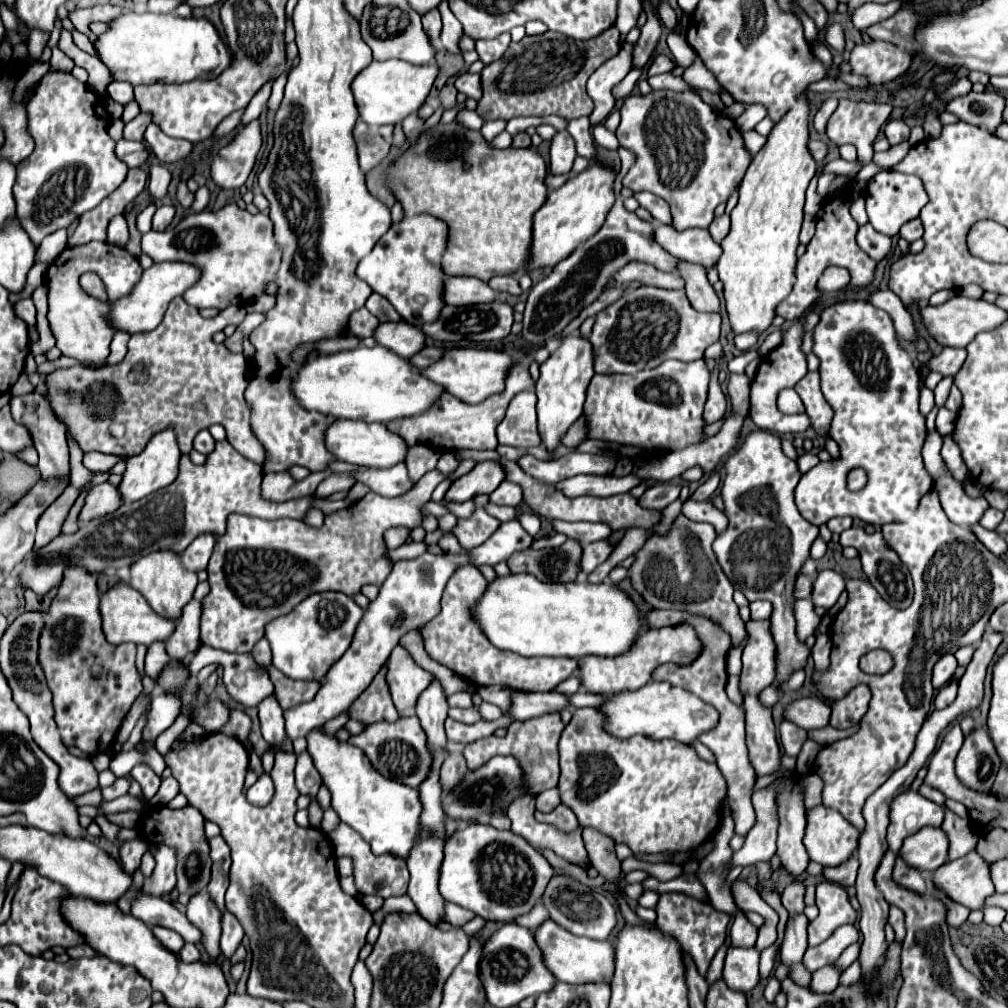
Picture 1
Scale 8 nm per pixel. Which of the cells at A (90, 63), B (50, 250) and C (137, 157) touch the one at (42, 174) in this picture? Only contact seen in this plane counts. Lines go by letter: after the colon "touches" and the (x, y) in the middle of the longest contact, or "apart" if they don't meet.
A: touches (95, 91)
B: touches (49, 234)
C: touches (119, 157)

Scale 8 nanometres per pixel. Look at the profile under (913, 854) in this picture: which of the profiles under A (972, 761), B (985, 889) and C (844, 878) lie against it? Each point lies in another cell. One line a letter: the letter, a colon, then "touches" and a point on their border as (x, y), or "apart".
A: apart
B: touches (935, 871)
C: apart

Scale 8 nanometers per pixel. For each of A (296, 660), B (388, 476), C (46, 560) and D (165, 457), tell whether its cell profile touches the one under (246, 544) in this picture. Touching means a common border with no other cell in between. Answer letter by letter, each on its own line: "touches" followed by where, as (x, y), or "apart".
A: touches (301, 601)
B: touches (391, 496)
C: touches (255, 516)
D: apart

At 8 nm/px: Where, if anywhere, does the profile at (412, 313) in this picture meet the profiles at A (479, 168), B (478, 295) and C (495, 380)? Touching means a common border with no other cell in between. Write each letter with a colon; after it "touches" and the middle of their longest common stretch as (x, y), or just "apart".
A: touches (448, 234)
B: touches (442, 290)
C: apart

